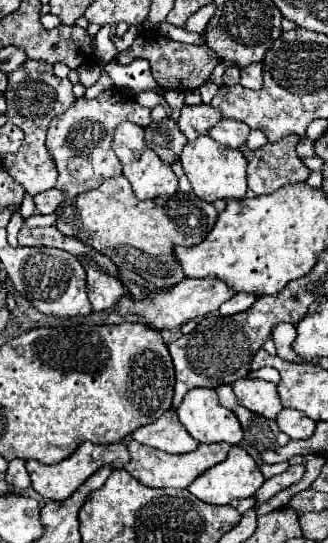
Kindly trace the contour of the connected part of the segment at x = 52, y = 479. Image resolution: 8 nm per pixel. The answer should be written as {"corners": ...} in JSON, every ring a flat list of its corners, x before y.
{"corners":[[80,443,78,449,64,461,60,461,58,465,42,465,38,461,26,461,26,469,30,473,32,479,32,487,46,499,54,499,54,501,64,501,68,499,90,475,94,475,98,469,102,467,114,467,114,469,122,469,126,463,130,461,128,455,128,447,126,443,114,443,114,445,94,445,94,443]]}

